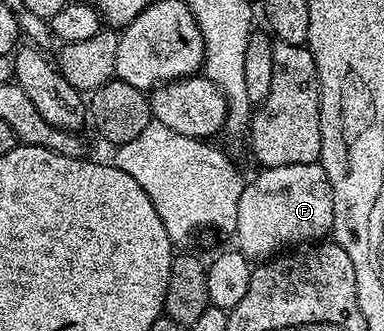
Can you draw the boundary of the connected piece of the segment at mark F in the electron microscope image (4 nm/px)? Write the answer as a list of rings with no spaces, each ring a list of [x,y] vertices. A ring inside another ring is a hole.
[[[320,163],[290,164],[260,171],[255,181],[244,185],[235,228],[236,247],[247,259],[261,262],[272,259],[288,248],[301,246],[324,239],[331,232],[333,224],[333,196],[328,175]]]

